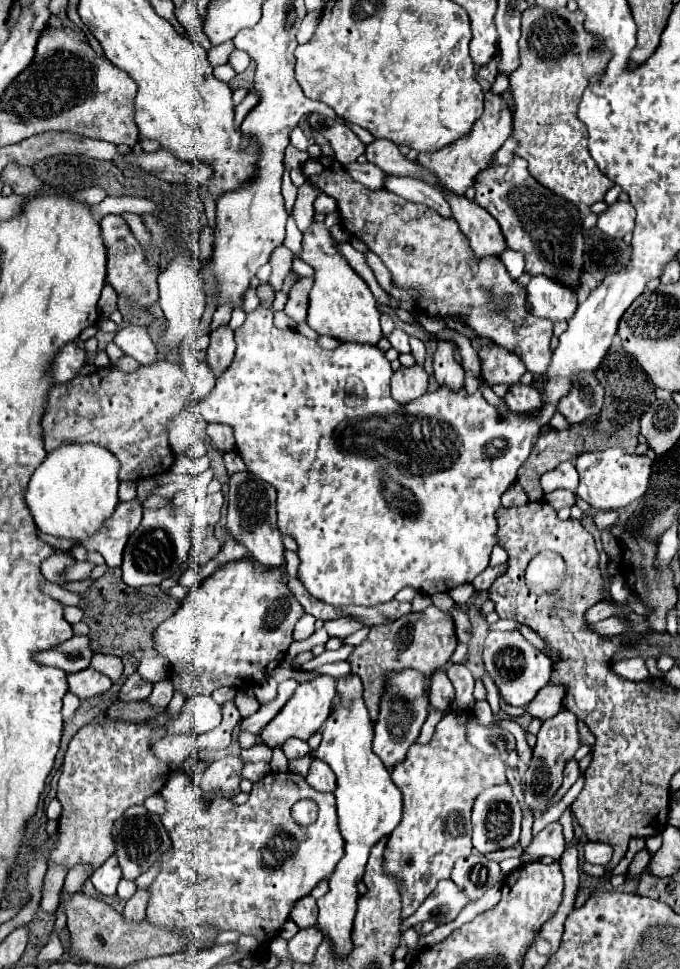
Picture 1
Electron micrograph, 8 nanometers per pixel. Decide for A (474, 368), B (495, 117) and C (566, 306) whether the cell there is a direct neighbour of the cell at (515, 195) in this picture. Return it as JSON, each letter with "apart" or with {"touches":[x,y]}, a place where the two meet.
{"A":"apart","B":{"touches":[480,172]},"C":{"touches":[555,278]}}

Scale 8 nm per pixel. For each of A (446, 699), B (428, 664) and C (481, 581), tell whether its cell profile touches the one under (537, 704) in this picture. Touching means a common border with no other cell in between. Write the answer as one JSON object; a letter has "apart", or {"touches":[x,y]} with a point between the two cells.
{"A":"apart","B":"apart","C":"apart"}

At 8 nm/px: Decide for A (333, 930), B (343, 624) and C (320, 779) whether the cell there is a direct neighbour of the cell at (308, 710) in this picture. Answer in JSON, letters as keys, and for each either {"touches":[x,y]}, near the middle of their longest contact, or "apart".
{"A":{"touches":[327,718]},"B":"apart","C":"apart"}

